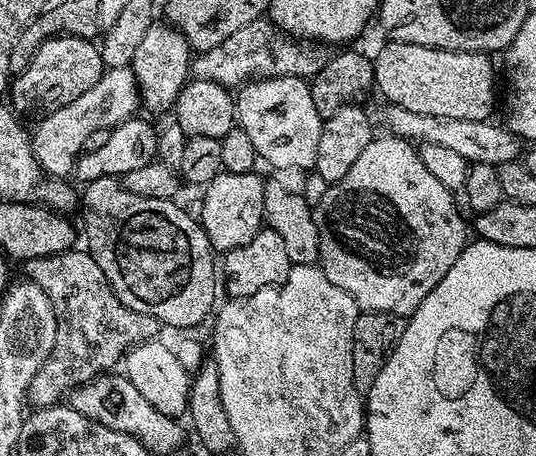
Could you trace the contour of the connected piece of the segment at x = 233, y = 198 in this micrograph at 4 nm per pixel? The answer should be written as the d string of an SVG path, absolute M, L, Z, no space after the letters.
M255 172L248 174L219 174L202 191L203 194L203 218L201 225L207 233L207 241L216 251L226 252L253 240L253 236L264 225L263 217L263 188L264 179L259 179Z

